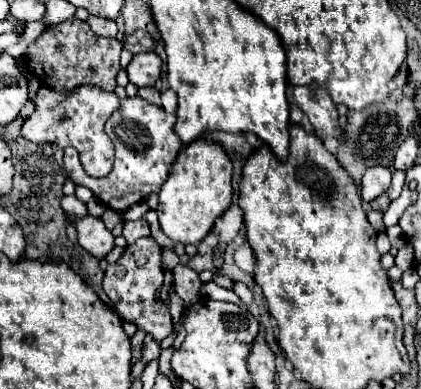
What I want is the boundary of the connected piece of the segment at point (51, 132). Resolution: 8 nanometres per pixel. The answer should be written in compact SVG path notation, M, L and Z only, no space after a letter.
M41 86L39 94L33 98L35 112L25 120L23 134L35 142L47 142L59 148L73 146L81 154L83 170L93 178L103 178L113 168L113 146L107 138L103 126L107 118L119 108L119 96L115 92L105 92L97 86L79 86L69 94L59 94L47 86Z

